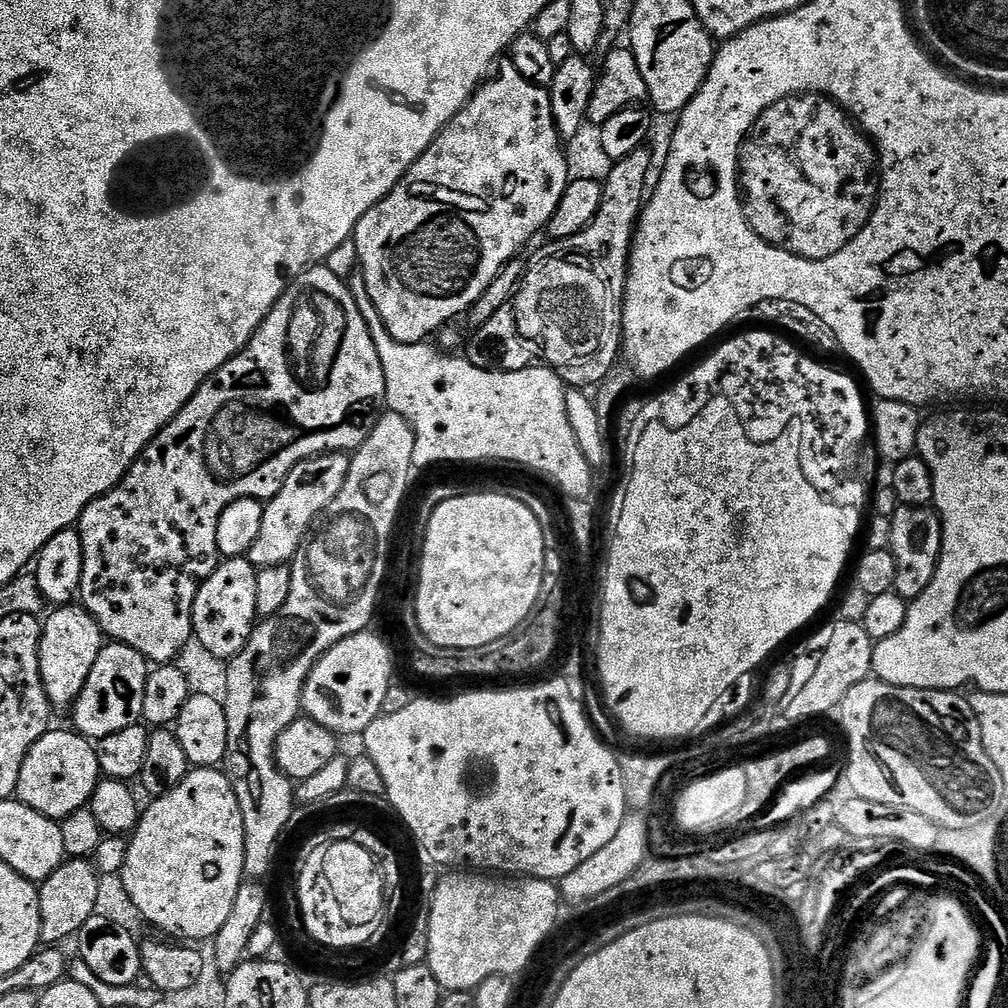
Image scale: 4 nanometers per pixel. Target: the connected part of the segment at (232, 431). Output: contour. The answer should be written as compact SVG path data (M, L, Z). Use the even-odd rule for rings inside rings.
M313 266L307 272L303 272L301 276L297 276L295 280L289 284L287 290L282 294L282 298L278 298L278 302L270 310L270 314L266 314L266 318L258 326L258 330L250 338L250 342L240 351L237 356L230 356L226 363L220 365L220 369L212 373L209 380L205 380L202 387L196 389L194 398L190 398L190 402L186 402L186 406L182 406L180 412L175 413L172 419L168 421L166 427L159 429L156 435L149 439L148 443L143 445L140 456L130 466L130 470L118 482L118 486L114 486L106 494L102 494L94 502L90 502L90 506L86 506L86 510L80 516L78 531L82 538L82 578L80 579L80 591L78 593L79 603L86 609L92 617L98 622L100 631L104 633L109 641L125 644L134 650L138 650L143 654L144 659L151 662L153 665L173 663L177 658L176 655L187 646L188 643L193 643L194 633L192 630L192 611L194 610L194 602L198 598L198 590L206 578L210 578L210 574L214 574L214 570L221 562L221 554L218 550L218 518L222 514L222 510L226 510L226 506L230 506L230 502L238 502L242 498L254 498L261 502L267 502L274 498L274 494L278 494L278 490L282 490L282 482L286 482L286 478L290 474L290 470L294 470L294 466L298 466L298 462L302 462L311 456L321 456L323 452L346 452L353 453L357 448L362 446L362 442L366 442L366 438L370 438L370 434L374 430L374 426L378 426L380 417L385 411L388 399L386 398L386 374L382 374L382 358L378 358L378 350L374 346L374 338L370 334L368 324L362 318L362 314L358 310L355 298L352 297L351 290L348 289L347 283L339 280L334 274L330 274L330 270L326 266Z

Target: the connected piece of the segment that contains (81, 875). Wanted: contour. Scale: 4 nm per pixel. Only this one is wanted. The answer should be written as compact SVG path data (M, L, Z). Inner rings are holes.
M68 858L39 885L40 894L40 939L45 945L60 946L75 937L86 926L98 906L98 882L100 873L95 863L88 858Z

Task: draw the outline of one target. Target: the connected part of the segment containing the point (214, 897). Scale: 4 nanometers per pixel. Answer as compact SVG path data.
M193 767L180 784L174 786L169 792L162 793L151 801L152 805L145 807L140 813L140 821L136 824L136 831L131 833L128 849L126 850L126 866L122 866L119 876L126 886L126 894L130 894L130 902L140 911L141 917L148 920L156 928L161 928L161 933L172 938L179 938L184 942L200 942L196 940L211 941L226 926L226 918L230 918L230 910L234 910L234 898L238 898L240 885L245 883L244 875L244 819L242 810L238 806L236 792L232 788L232 781L228 778L227 771L215 768Z

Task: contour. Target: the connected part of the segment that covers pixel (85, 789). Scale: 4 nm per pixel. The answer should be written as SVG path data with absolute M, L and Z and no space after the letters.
M50 730L30 746L18 774L15 799L30 806L30 810L38 810L38 814L59 822L74 814L74 810L91 805L92 795L101 778L99 754L93 741L75 730Z

